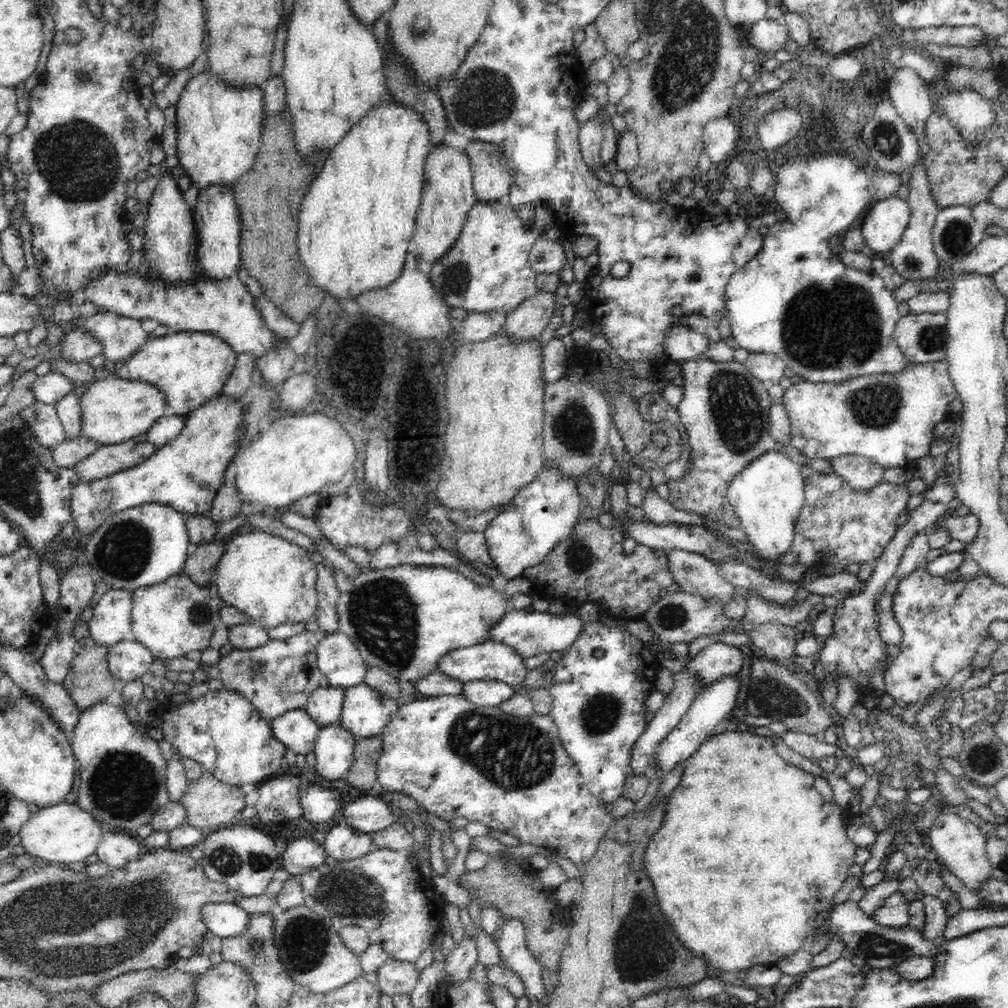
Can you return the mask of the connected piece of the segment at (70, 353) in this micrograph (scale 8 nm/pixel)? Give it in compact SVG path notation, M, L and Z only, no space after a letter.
M71 330L63 340L60 359L70 362L88 362L89 358L102 353L102 345L86 330Z

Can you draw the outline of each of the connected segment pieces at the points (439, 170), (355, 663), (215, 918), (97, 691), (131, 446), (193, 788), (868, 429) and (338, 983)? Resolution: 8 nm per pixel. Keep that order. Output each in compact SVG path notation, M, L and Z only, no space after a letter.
M443 144L432 146L424 167L422 200L415 220L412 248L419 258L434 264L456 243L467 215L477 199L473 190L473 171L469 155Z
M342 631L320 636L317 646L317 664L320 673L328 679L329 686L346 690L358 686L359 683L365 683L366 664L352 639Z
M209 902L200 910L202 920L211 936L238 938L249 923L249 914L231 902Z
M91 642L71 661L63 686L82 711L95 703L107 702L107 697L120 686L109 670L108 652L108 646Z
M133 439L114 445L100 445L94 454L74 466L74 471L84 482L104 478L122 470L138 466L150 458L158 447L146 442L135 442Z
M203 771L200 778L188 782L181 799L182 807L186 809L186 823L206 833L232 825L234 816L246 807L245 796L244 787L230 786L229 783L220 782L213 774Z
M944 358L922 364L909 363L898 374L871 374L847 379L846 382L810 382L805 380L790 385L784 391L782 402L790 421L791 444L809 459L832 462L845 454L868 458L882 468L908 468L910 464L928 456L932 440L932 428L948 420L948 404L958 396L949 377L949 364Z
M305 904L274 914L274 943L292 980L316 994L340 989L363 975L359 956L344 947L331 919L314 914Z

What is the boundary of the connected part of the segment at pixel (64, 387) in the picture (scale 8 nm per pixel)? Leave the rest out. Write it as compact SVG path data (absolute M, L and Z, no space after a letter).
M51 370L33 380L31 391L38 402L55 405L61 398L74 392L75 385L66 375Z

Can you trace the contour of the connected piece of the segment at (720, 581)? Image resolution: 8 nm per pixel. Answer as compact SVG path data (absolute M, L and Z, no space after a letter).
M680 549L670 550L667 555L673 582L680 585L680 590L702 598L715 598L722 604L734 598L737 586L718 573L716 563L701 554Z

